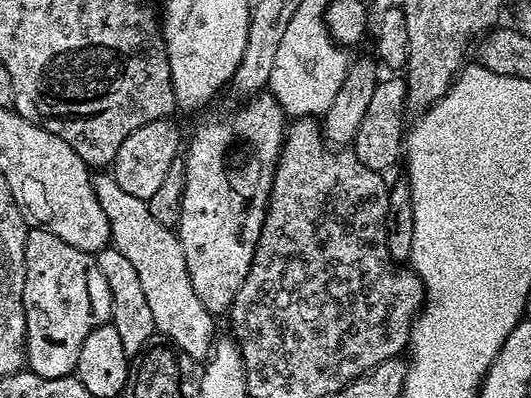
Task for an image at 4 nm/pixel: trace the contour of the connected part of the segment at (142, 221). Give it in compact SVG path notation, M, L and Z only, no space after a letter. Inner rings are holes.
M98 173L93 179L93 187L108 216L112 245L131 260L139 276L147 304L151 307L151 316L155 316L156 333L166 334L172 345L187 352L187 356L194 360L208 359L215 345L214 315L202 304L199 296L195 296L180 237L170 227L156 222L146 199L123 192L112 173Z

